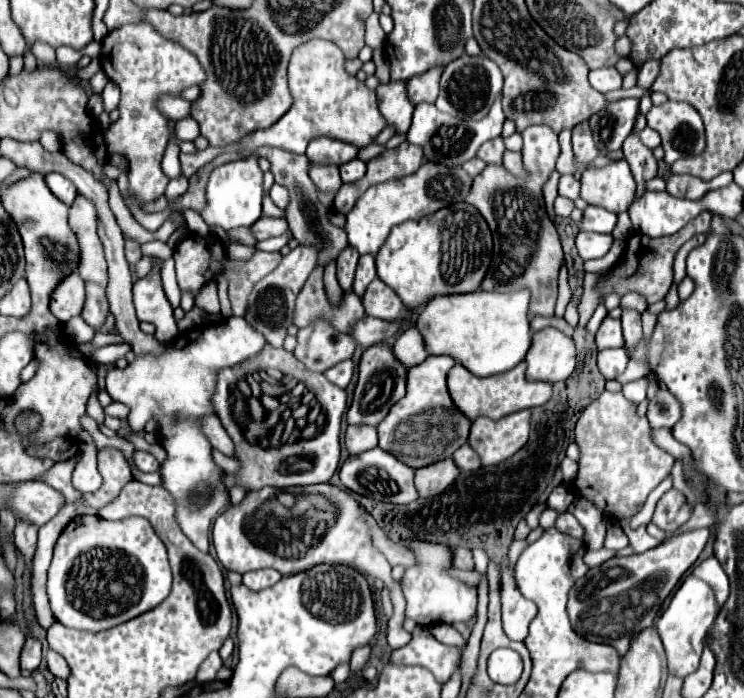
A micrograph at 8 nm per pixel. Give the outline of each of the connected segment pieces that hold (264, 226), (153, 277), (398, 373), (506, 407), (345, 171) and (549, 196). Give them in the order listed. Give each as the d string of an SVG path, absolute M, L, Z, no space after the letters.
M262 216L256 224L252 224L252 232L258 240L266 240L270 236L282 236L288 232L288 222L286 222L286 218Z
M154 264L150 274L134 282L134 306L136 316L142 322L150 322L156 326L156 338L164 342L172 342L178 334L176 320L172 316L172 306L162 290L160 272Z
M388 344L370 346L360 360L360 376L354 390L354 400L346 412L348 424L368 424L376 426L384 420L388 410L406 394L406 368L394 358Z
M520 362L516 368L512 368L508 372L478 378L474 374L470 374L462 364L454 364L450 374L448 374L448 392L450 392L450 398L454 400L456 408L468 420L476 420L480 416L500 420L500 418L504 418L504 416L508 416L512 412L542 406L542 404L546 404L550 400L552 384L548 384L548 382L528 382L524 378L524 372L526 372L526 364Z
M356 158L356 160L352 160L352 162L346 162L346 164L340 166L342 182L356 182L356 180L360 180L364 174L366 174L366 162L362 162L360 158Z
M554 170L552 172L552 176L548 178L548 184L546 184L546 188L544 188L544 200L546 200L546 210L548 210L548 214L554 218L554 210L552 210L552 202L554 202L554 198L558 196L558 172Z

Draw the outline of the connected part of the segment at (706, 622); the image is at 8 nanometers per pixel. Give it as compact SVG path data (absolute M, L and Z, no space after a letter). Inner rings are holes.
M692 574L686 576L678 592L672 596L668 608L662 612L662 616L656 622L656 630L662 638L666 658L668 658L668 670L672 676L684 678L686 674L692 674L698 668L704 640L716 620L716 614L718 614L718 602L714 598L712 588Z

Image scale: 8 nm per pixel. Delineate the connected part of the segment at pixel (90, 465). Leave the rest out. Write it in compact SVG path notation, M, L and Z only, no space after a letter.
M82 429L77 439L79 449L82 451L82 460L78 462L72 474L72 486L84 494L84 492L98 490L98 486L102 484L102 476L96 468L96 446L92 436Z

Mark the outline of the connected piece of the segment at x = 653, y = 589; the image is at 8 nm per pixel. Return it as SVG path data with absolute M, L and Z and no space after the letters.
M708 528L692 530L692 532L686 532L686 534L680 534L680 536L672 536L664 544L660 544L652 550L646 550L642 554L614 556L614 558L606 560L604 564L600 564L596 568L590 568L586 572L586 576L582 576L574 582L574 586L570 588L570 594L568 594L568 616L570 616L574 632L584 636L586 640L592 640L592 642L598 642L598 644L610 644L610 646L618 648L620 656L626 654L628 646L630 646L630 640L638 632L642 632L644 628L654 624L664 600L670 596L670 592L674 590L674 586L678 584L682 574L698 560L700 552L704 550L704 546L708 542L708 536L710 536Z

